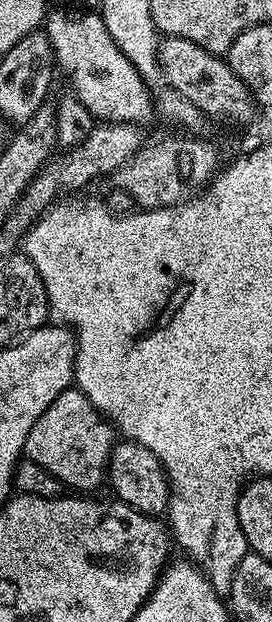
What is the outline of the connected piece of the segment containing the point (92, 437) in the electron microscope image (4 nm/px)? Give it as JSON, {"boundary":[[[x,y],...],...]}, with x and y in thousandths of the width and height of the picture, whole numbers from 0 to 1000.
{"boundary":[[[261,625],[221,632],[221,638],[132,670],[132,683],[118,683],[118,696],[103,696],[88,732],[132,741],[147,754],[176,754],[176,760],[254,788],[261,783],[272,788],[261,791],[346,793],[393,768],[423,711],[426,693],[404,675],[353,659],[313,632]]]}

